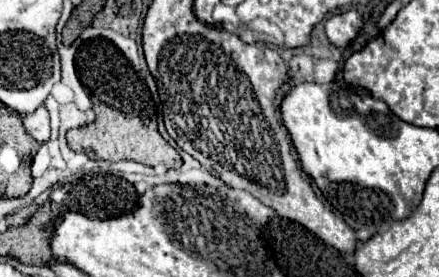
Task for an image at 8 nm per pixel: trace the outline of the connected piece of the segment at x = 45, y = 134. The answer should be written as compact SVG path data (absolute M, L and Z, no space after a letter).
M41 105L35 113L27 115L27 117L23 119L23 125L25 125L25 129L27 129L27 133L29 133L31 137L35 137L37 141L45 143L45 141L49 139L49 133L51 133L51 129L49 129L49 111L47 111L47 107Z

